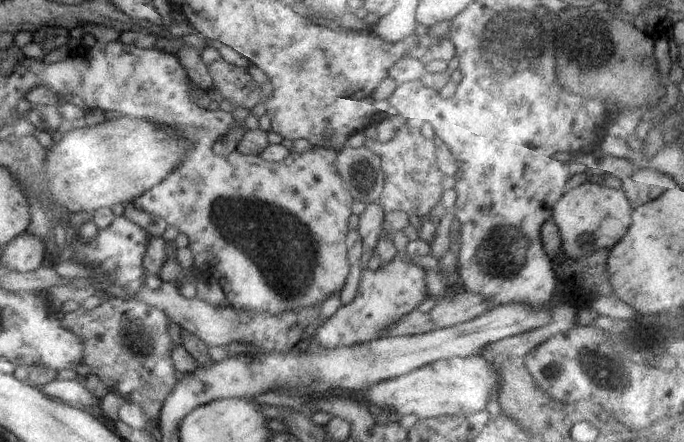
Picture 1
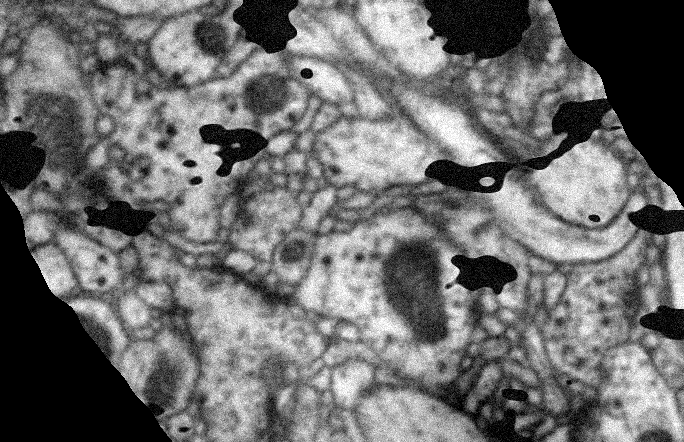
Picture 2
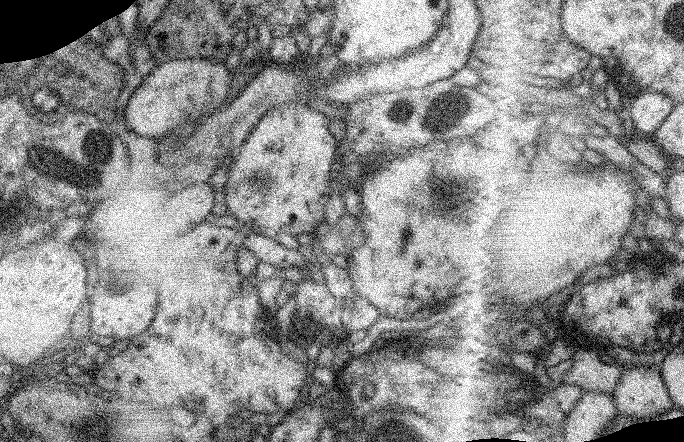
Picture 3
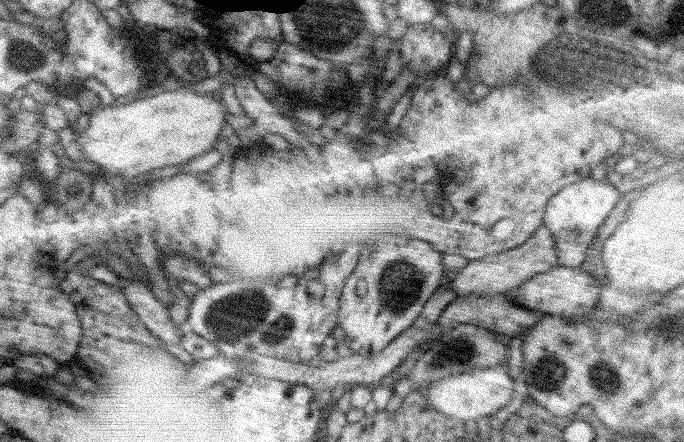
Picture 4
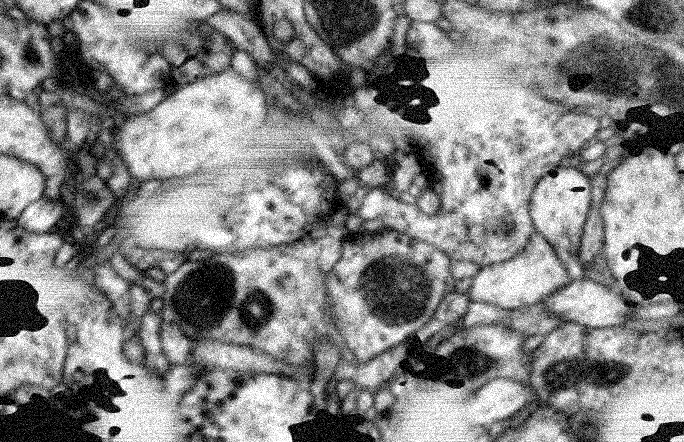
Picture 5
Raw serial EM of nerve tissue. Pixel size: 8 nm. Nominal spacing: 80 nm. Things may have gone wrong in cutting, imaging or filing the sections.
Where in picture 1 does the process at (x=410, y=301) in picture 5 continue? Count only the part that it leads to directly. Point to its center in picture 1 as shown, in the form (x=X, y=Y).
(x=386, y=295)

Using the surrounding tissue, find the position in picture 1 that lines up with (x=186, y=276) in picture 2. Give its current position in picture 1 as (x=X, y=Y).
(x=384, y=65)

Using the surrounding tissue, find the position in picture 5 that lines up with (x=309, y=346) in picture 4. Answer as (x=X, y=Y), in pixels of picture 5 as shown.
(x=294, y=335)

